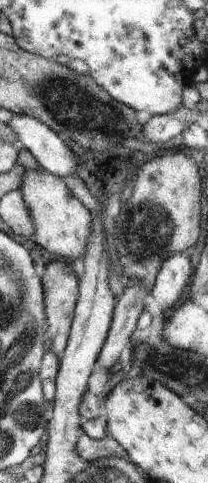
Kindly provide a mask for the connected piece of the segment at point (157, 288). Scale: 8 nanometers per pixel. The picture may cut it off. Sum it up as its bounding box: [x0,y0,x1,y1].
[150,252,191,311]

